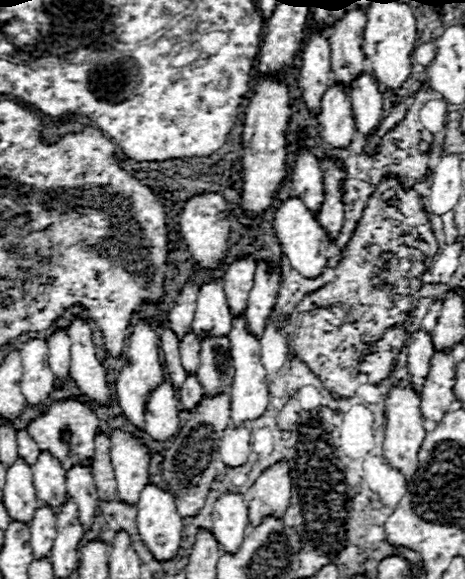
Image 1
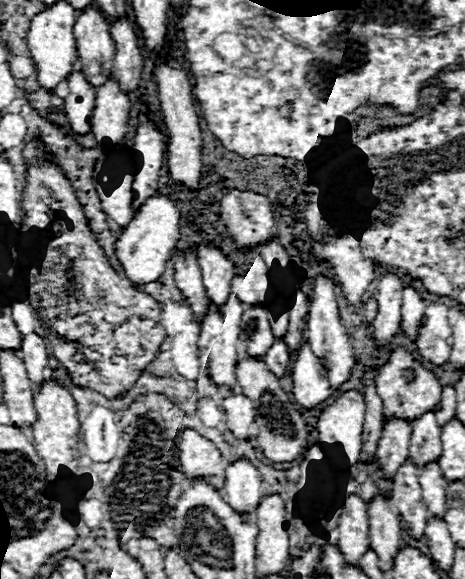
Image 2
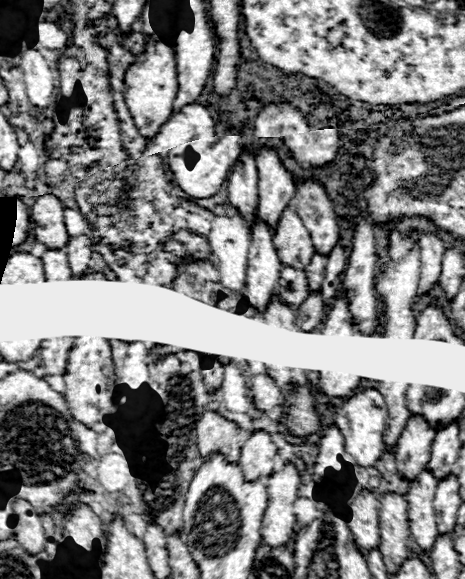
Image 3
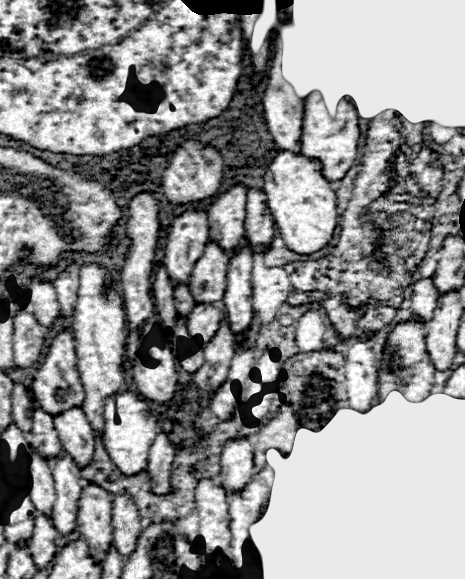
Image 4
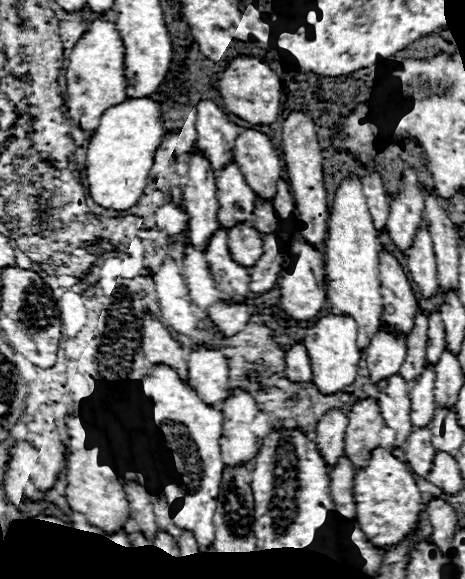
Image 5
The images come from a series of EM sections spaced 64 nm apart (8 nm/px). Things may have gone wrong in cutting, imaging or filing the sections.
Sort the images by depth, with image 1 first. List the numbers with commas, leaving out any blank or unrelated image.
1, 2, 3, 4, 5

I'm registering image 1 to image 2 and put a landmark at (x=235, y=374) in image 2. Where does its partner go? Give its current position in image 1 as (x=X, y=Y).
(x=235, y=396)

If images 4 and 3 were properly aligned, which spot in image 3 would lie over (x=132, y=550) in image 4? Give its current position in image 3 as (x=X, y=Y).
(x=358, y=534)

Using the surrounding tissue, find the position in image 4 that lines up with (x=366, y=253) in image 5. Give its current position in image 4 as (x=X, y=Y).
(x=84, y=319)

